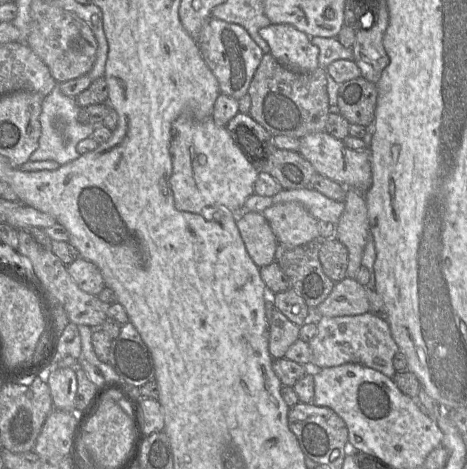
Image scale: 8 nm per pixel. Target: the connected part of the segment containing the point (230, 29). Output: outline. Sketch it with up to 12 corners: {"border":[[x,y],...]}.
{"border":[[210,16],[198,45],[221,93],[248,93],[264,52]]}

